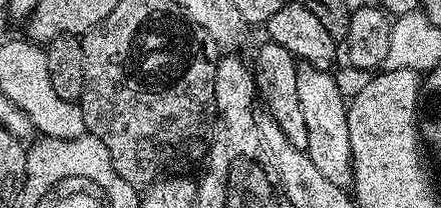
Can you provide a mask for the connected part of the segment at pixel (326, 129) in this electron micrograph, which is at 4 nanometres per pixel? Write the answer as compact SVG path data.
M301 64L297 67L299 84L299 108L303 108L303 124L307 124L307 148L311 164L331 180L331 184L342 188L353 184L353 153L351 136L347 128L347 100L339 92L337 79L329 70L319 70L315 66Z

